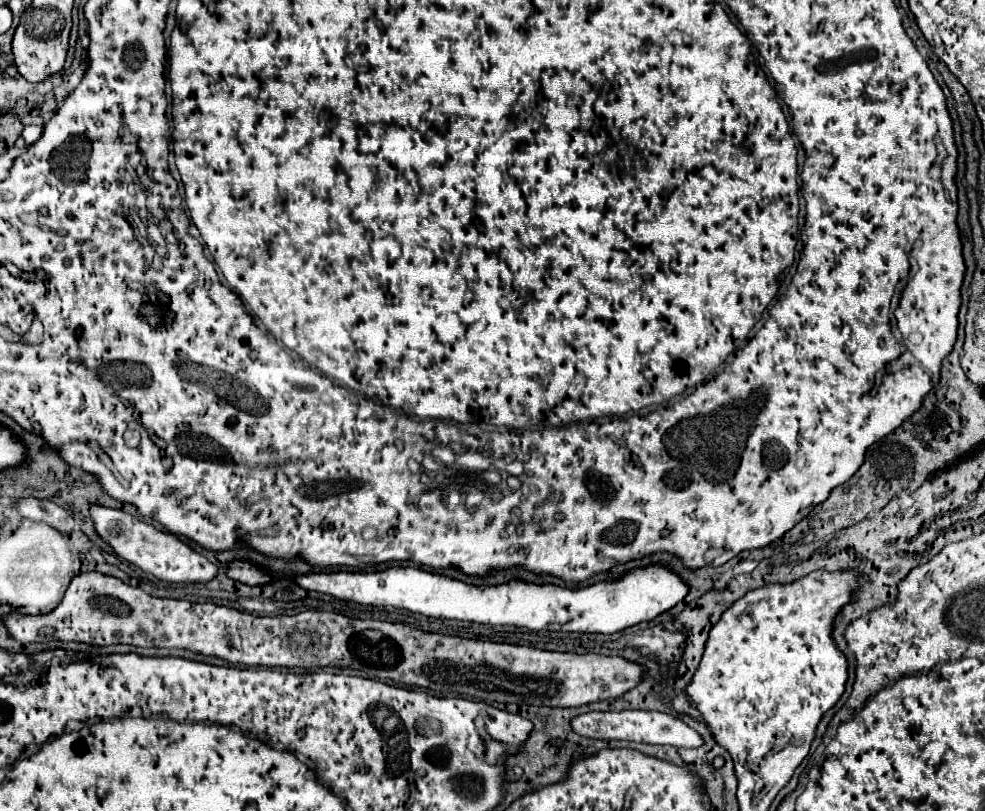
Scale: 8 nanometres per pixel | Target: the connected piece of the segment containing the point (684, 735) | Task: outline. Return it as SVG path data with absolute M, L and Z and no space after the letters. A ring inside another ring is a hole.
M622 710L622 712L588 712L572 720L576 734L586 738L602 740L624 740L644 742L652 745L671 745L683 748L697 748L703 744L700 736L681 719L666 713L650 710Z

